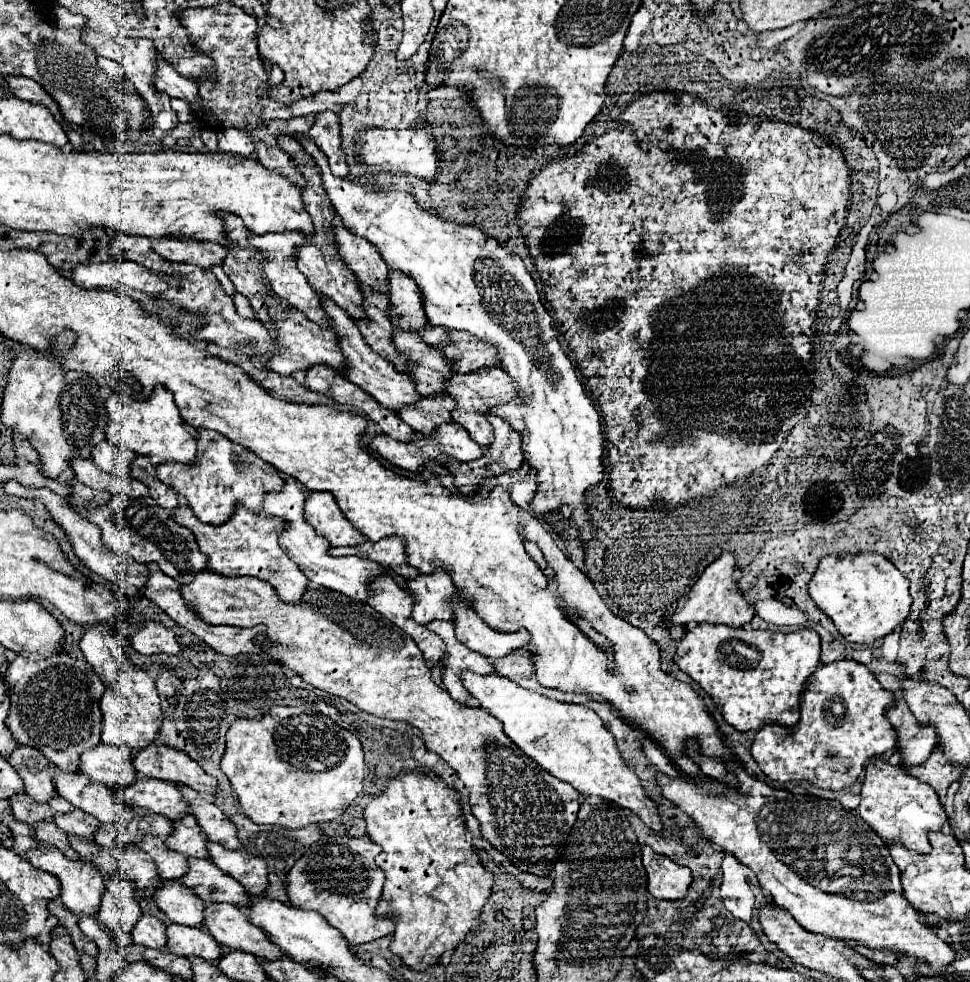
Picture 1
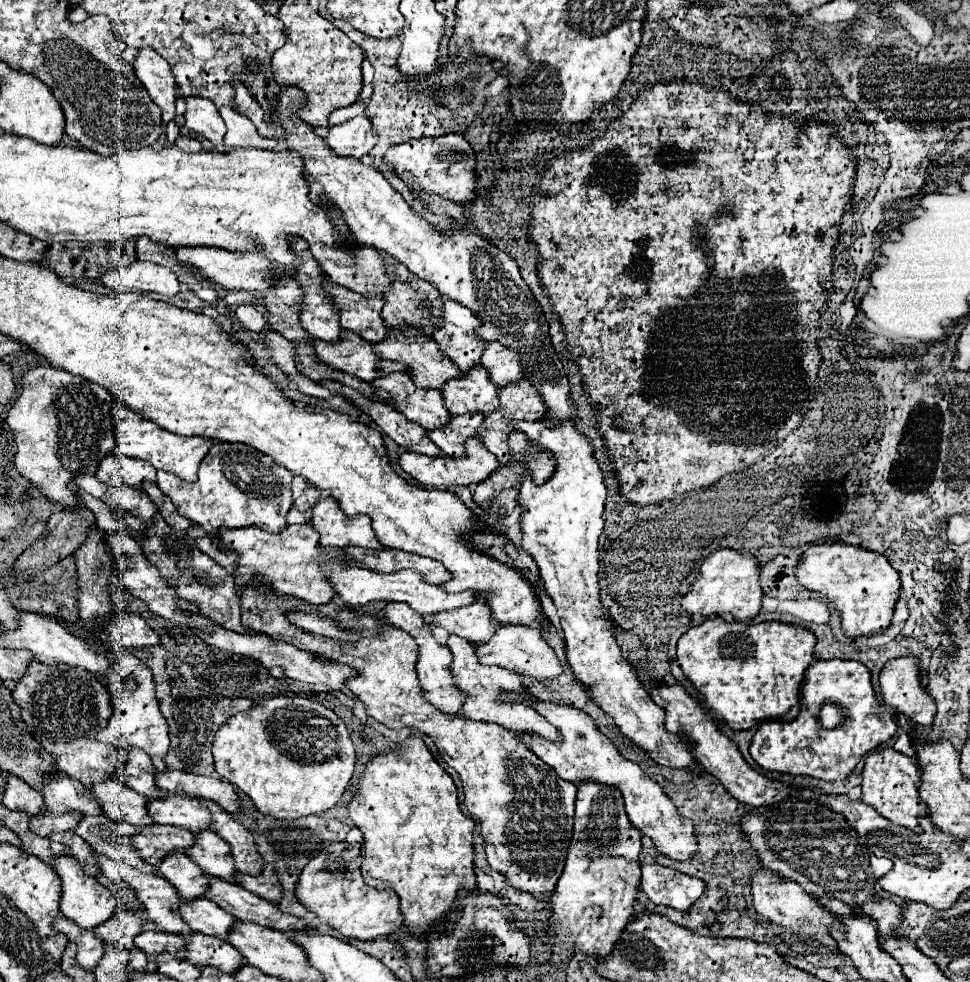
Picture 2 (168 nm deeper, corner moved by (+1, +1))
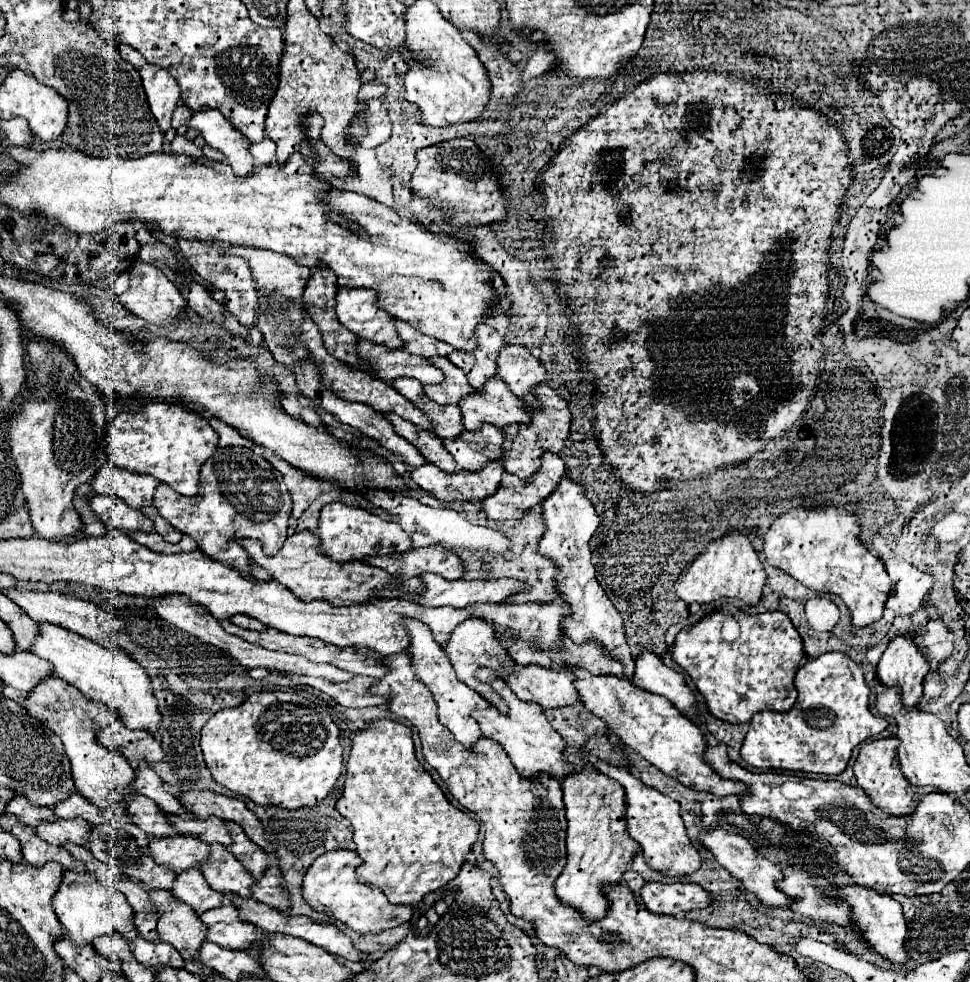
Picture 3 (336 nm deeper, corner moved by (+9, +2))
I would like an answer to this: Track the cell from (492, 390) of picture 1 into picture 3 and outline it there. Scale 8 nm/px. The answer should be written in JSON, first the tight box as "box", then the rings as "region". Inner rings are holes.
{"box":[502,385,572,479],"region":[[[538,385],[538,387],[534,387],[534,395],[538,397],[542,409],[534,409],[532,411],[532,423],[522,425],[514,439],[506,437],[506,441],[504,441],[502,465],[508,473],[518,475],[520,479],[530,479],[532,473],[536,473],[536,469],[540,467],[542,453],[546,453],[546,451],[560,453],[564,449],[564,443],[566,443],[568,431],[570,431],[570,421],[572,421],[572,415],[568,411],[568,403],[562,397],[558,397],[552,387]]]}

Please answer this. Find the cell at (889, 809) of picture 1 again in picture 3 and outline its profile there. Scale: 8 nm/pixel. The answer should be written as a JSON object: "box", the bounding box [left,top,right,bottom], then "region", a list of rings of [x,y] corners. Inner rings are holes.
{"box":[854,737,936,815],"region":[[[888,737],[888,739],[876,739],[876,741],[868,741],[860,747],[860,753],[854,761],[854,775],[858,779],[858,785],[870,795],[870,799],[886,813],[892,815],[910,815],[918,801],[926,795],[926,793],[934,793],[936,789],[930,787],[912,787],[908,785],[906,777],[900,771],[900,765],[896,761],[896,749],[898,749],[900,741],[896,737]]]}

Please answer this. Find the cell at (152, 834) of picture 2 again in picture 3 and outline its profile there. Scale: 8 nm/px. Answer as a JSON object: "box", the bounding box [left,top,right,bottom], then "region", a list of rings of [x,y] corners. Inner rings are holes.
{"box":[150,837,208,873],"region":[[[168,837],[150,839],[150,851],[158,865],[164,865],[176,873],[198,869],[200,861],[208,859],[208,845],[204,841],[194,841],[192,837]]]}

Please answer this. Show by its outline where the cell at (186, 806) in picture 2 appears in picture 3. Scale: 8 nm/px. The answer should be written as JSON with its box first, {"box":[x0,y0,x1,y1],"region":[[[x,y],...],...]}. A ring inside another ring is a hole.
{"box":[168,815,232,845],"region":[[[168,815],[170,823],[176,825],[176,831],[180,835],[192,835],[204,843],[220,843],[220,845],[230,845],[232,837],[226,829],[226,823],[216,817],[208,817],[206,821],[192,819],[192,817],[180,817],[180,815]]]}

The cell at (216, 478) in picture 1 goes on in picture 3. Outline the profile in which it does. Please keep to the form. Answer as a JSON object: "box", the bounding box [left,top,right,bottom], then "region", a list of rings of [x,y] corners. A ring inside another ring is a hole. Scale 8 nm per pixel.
{"box":[154,447,292,579],"region":[[[218,447],[216,453],[204,463],[200,471],[200,493],[196,497],[184,497],[162,483],[154,493],[154,507],[170,525],[174,525],[176,531],[190,535],[198,543],[198,549],[204,555],[224,563],[234,571],[240,571],[240,575],[246,579],[254,579],[250,573],[250,557],[238,541],[258,539],[262,543],[264,553],[268,553],[268,557],[276,555],[288,537],[286,533],[288,519],[292,515],[292,499],[286,489],[286,483],[282,481],[282,473],[276,471],[264,457],[256,455],[252,449],[246,447],[226,447],[226,449]]]}

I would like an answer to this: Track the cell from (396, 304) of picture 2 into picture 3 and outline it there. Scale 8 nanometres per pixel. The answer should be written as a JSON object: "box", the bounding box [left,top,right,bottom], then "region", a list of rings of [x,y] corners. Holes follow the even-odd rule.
{"box":[396,321,454,357],"region":[[[396,321],[396,331],[404,339],[404,349],[414,353],[414,355],[422,355],[422,357],[448,357],[448,353],[454,351],[448,343],[422,335],[416,327],[408,325],[408,322]]]}

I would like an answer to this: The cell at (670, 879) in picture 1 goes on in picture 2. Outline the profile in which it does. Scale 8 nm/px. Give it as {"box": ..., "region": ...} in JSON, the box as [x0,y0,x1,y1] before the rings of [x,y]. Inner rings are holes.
{"box":[642,862,706,910],"region":[[[656,862],[642,864],[642,890],[654,904],[688,910],[700,898],[704,888],[706,884],[700,878],[682,874]]]}

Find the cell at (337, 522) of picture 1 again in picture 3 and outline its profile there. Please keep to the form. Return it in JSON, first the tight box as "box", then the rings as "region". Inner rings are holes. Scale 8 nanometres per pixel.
{"box":[316,503,412,563],"region":[[[346,503],[324,505],[320,513],[320,527],[316,533],[322,539],[322,549],[338,563],[348,563],[348,561],[362,563],[366,557],[406,553],[412,549],[410,535],[398,523],[384,521],[366,509],[352,507]]]}

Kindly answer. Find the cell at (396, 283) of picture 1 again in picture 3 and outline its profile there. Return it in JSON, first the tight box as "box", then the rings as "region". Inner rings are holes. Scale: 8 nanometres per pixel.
{"box":[450,325,504,391],"region":[[[478,325],[476,329],[476,349],[472,353],[460,353],[460,351],[454,351],[450,355],[450,361],[460,367],[470,385],[480,391],[484,389],[484,381],[496,377],[496,357],[504,345],[504,337],[492,327],[492,325]]]}

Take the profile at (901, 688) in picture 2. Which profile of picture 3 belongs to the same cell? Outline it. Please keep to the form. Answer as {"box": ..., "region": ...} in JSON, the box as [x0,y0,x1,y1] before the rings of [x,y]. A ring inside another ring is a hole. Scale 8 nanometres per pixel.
{"box":[878,637,930,705],"region":[[[894,637],[878,661],[878,679],[884,685],[900,687],[904,705],[918,705],[922,681],[930,671],[926,657],[910,637]]]}

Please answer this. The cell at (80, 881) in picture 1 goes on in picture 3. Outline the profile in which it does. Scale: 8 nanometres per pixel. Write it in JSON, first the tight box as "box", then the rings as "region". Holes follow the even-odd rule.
{"box":[52,871,138,945],"region":[[[66,871],[62,885],[52,899],[52,907],[74,945],[92,945],[94,939],[110,933],[120,933],[126,941],[134,941],[138,935],[134,925],[134,909],[128,905],[126,897],[112,887],[100,885],[90,873]]]}

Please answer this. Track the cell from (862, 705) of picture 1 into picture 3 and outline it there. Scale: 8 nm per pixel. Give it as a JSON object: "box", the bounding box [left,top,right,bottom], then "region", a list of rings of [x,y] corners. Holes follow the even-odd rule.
{"box":[742,653,888,775],"region":[[[824,653],[806,661],[796,673],[796,689],[798,699],[790,711],[760,711],[752,717],[742,743],[742,759],[752,767],[840,775],[850,751],[888,727],[882,717],[872,715],[862,669],[844,653]]]}

